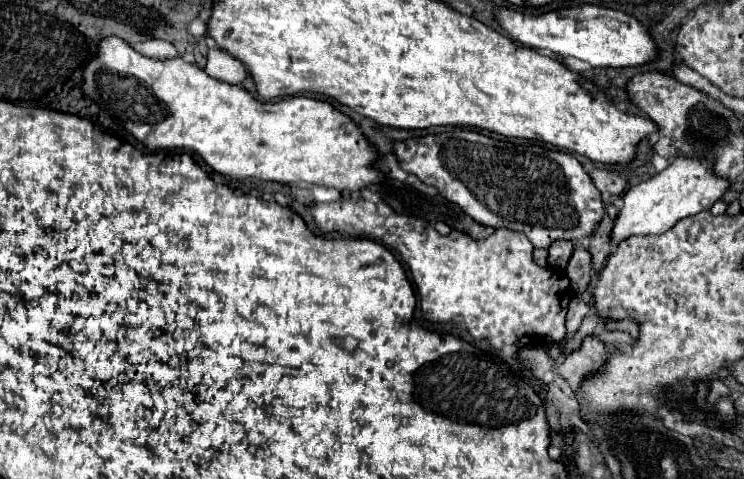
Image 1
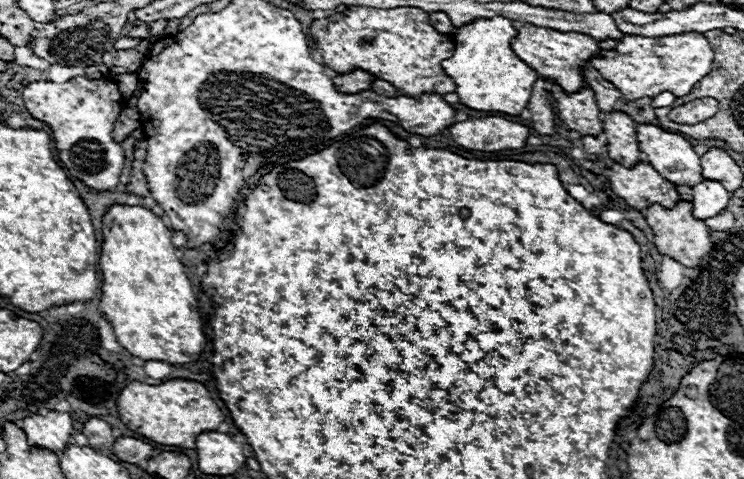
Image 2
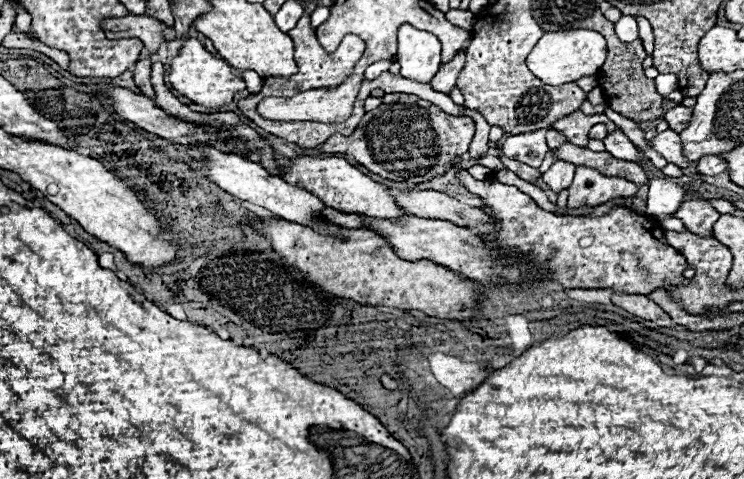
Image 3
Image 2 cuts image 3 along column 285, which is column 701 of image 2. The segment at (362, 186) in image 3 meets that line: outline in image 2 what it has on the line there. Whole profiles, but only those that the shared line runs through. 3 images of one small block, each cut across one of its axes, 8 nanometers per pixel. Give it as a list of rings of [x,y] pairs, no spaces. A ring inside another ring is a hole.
[[[636,124],[636,136],[640,152],[646,154],[652,168],[656,168],[664,178],[672,180],[674,184],[698,184],[702,180],[702,168],[700,168],[700,156],[692,150],[692,144],[680,136],[666,132],[654,124]]]

